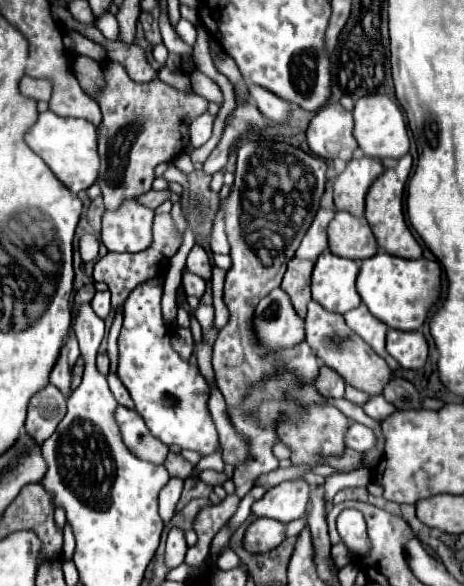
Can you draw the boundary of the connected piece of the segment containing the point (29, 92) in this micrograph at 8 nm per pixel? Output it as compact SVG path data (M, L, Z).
M23 77L21 79L21 93L27 97L33 97L37 101L49 101L51 99L51 81L47 79L33 79L33 77Z

